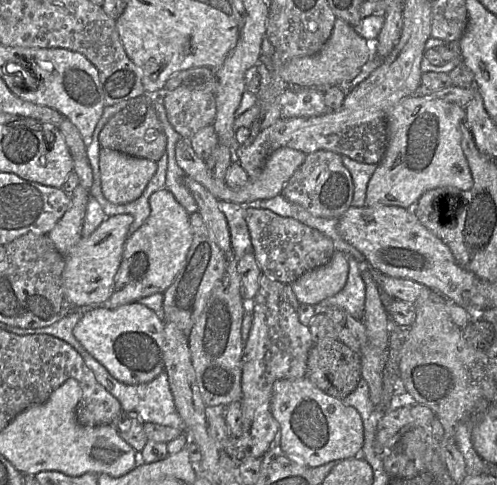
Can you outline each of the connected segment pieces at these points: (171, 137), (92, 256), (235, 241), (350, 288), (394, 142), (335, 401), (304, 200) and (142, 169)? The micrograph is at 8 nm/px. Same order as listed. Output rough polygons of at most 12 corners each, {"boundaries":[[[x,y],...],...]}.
{"boundaries":[[[170,124],[167,130],[165,187],[188,214],[198,205],[184,184],[185,172],[175,157],[175,145],[183,138]],[[106,217],[64,256],[73,307],[102,304],[133,220]],[[218,201],[226,217],[234,258],[254,252],[246,207]],[[347,256],[344,288],[316,306],[346,311],[363,322],[366,287],[361,264]],[[415,94],[388,114],[366,206],[471,189],[465,108]],[[308,378],[277,380],[285,455],[307,468],[355,458],[360,414]],[[307,154],[282,195],[338,219],[354,182],[340,154]],[[101,147],[104,197],[142,195],[157,163]]]}

